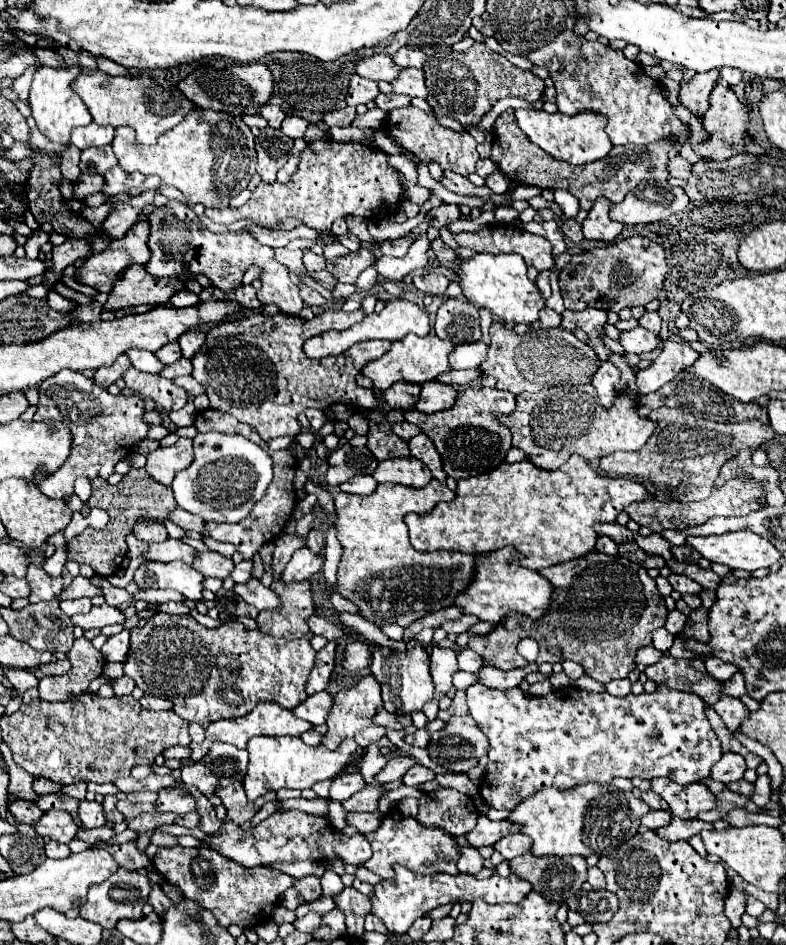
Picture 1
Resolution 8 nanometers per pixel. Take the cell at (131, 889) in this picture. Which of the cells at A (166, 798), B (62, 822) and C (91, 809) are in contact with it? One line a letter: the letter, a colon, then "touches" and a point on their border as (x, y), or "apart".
A: apart
B: apart
C: apart

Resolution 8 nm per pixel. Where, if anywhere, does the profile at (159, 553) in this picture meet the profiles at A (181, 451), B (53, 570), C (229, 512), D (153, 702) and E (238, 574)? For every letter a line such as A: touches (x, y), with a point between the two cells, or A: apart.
A: apart
B: apart
C: apart
D: apart
E: apart

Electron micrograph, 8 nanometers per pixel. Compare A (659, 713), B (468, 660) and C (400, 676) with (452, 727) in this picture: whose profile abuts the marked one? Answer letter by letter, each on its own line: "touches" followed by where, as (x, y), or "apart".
A: touches (481, 730)
B: apart
C: apart

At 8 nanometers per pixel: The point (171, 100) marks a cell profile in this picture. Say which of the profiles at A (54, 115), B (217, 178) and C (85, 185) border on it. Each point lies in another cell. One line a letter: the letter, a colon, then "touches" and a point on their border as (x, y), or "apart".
A: touches (81, 97)
B: touches (158, 136)
C: apart

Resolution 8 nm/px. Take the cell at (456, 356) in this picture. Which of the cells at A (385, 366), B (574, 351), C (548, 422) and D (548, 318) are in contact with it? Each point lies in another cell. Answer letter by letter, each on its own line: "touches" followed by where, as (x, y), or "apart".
A: touches (447, 358)
B: touches (485, 357)
C: apart
D: apart

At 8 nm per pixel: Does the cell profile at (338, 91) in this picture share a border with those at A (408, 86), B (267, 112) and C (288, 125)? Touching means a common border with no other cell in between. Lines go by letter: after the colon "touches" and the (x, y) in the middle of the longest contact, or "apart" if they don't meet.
A: apart
B: touches (279, 108)
C: touches (300, 117)

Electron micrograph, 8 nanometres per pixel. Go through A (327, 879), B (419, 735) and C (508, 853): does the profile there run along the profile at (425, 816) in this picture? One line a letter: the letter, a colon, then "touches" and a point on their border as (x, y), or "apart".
A: apart
B: apart
C: apart

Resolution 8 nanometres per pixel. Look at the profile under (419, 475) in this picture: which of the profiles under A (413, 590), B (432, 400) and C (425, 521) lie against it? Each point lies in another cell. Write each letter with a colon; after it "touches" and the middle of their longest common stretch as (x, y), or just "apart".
A: touches (405, 485)
B: apart
C: apart

